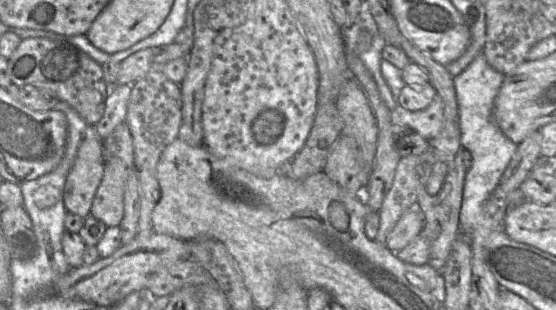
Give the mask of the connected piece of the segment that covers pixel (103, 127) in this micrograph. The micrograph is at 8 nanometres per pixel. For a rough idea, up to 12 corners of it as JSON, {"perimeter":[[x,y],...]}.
{"perimeter":[[130,85],[110,87],[104,114],[91,127],[102,140],[125,122]]}

